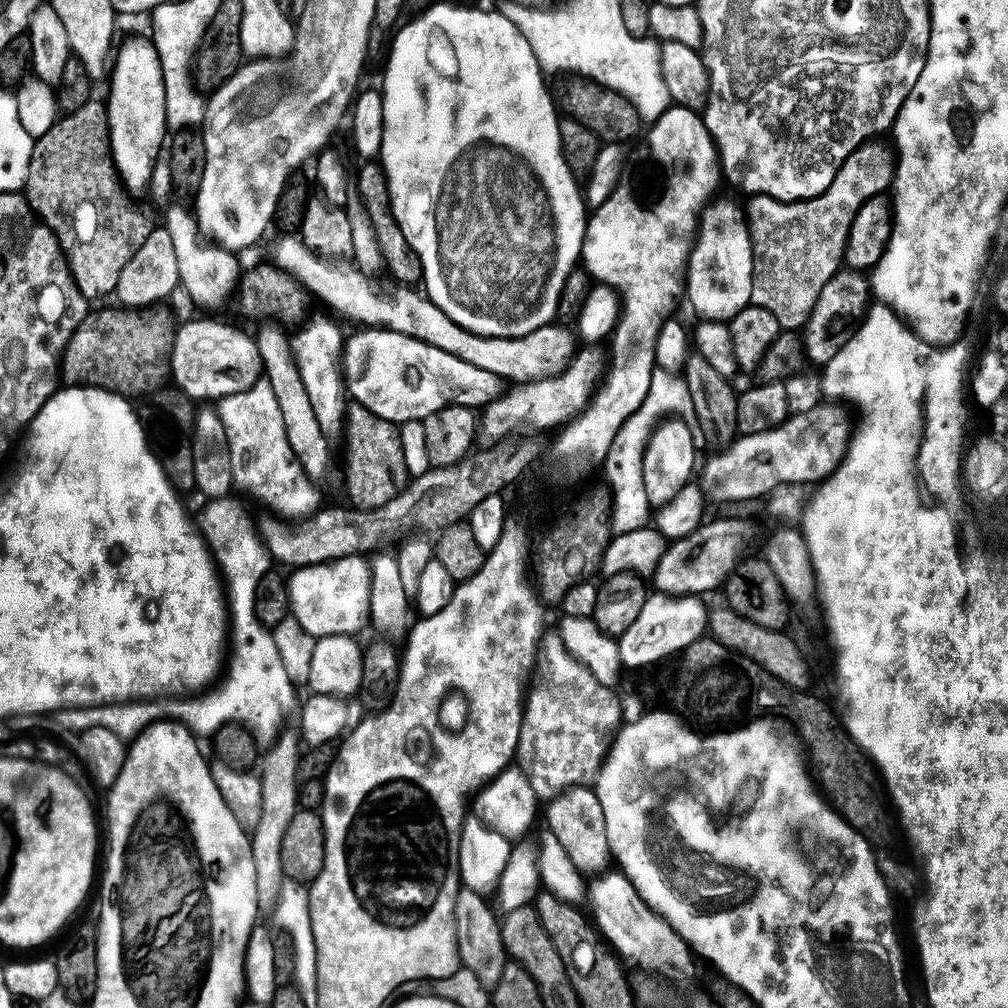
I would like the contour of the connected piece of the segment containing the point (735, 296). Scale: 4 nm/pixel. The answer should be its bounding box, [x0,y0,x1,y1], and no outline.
[686,202,758,322]

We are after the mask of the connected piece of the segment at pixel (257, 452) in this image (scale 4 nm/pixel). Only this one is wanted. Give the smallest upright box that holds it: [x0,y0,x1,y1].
[218,378,321,520]

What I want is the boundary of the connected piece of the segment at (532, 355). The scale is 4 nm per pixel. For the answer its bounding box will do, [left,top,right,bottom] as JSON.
[331,267,574,382]

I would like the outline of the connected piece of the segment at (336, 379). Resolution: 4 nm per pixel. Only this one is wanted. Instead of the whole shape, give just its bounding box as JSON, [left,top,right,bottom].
[290,316,346,442]

